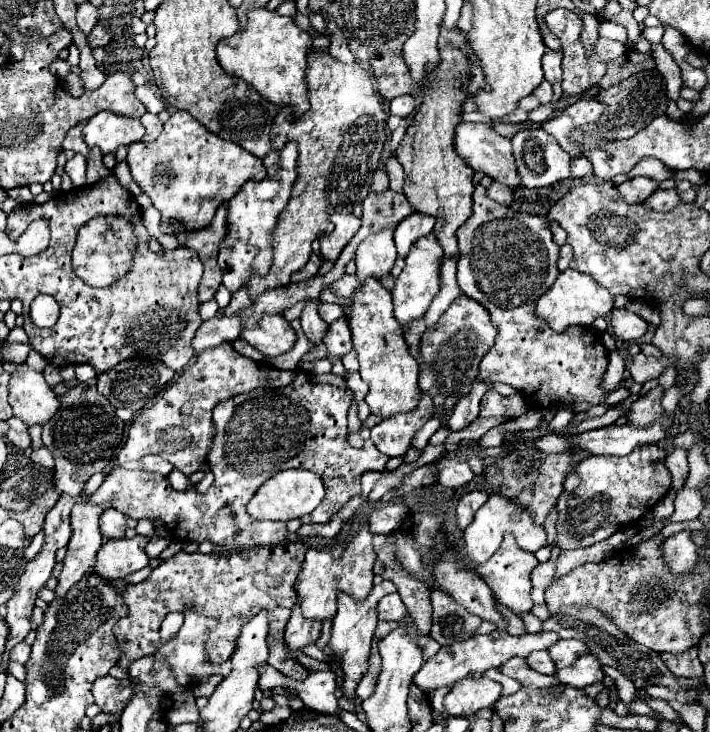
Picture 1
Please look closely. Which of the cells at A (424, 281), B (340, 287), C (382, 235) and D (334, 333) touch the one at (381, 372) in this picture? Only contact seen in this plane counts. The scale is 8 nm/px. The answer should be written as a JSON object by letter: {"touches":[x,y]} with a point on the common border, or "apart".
{"A":{"touches":[392,311]},"B":{"touches":[351,294]},"C":{"touches":[368,277]},"D":{"touches":[349,332]}}

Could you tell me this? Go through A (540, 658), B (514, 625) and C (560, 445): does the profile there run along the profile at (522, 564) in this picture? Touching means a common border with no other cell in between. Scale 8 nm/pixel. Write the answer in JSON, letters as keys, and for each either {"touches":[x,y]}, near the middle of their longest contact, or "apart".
{"A":"apart","B":{"touches":[510,610]},"C":"apart"}

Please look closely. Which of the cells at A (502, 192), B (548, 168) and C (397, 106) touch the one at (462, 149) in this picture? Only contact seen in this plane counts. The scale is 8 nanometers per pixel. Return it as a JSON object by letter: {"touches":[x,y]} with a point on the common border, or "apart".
{"A":{"touches":[503,183]},"B":{"touches":[514,162]},"C":"apart"}

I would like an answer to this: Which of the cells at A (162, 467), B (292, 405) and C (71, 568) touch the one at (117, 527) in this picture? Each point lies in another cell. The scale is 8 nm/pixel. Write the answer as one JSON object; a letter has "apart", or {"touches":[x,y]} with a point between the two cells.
{"A":"apart","B":{"touches":[118,510]},"C":{"touches":[99,522]}}

